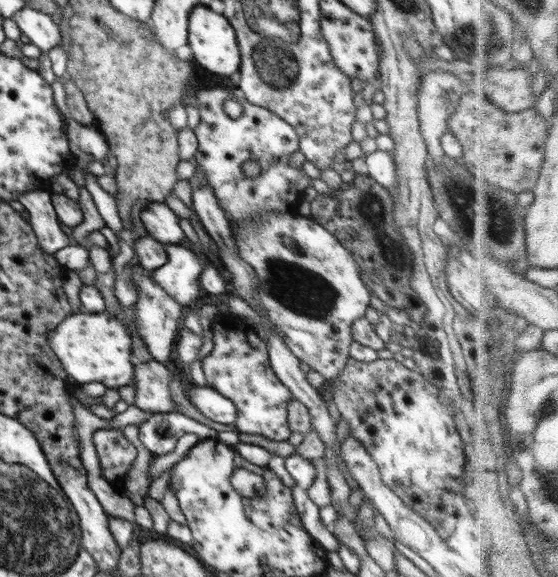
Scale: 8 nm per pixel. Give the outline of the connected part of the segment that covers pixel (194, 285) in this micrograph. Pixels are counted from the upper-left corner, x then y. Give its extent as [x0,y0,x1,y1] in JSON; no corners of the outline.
[150,243,201,306]

